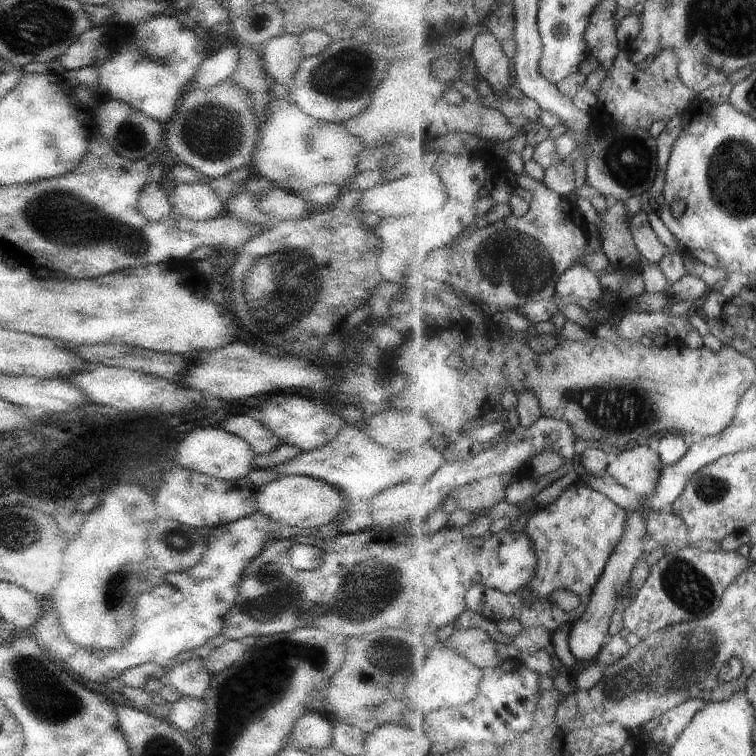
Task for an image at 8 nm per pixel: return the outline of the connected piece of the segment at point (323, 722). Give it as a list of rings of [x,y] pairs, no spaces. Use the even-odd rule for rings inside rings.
[[[313,711],[296,722],[291,736],[306,749],[329,748],[333,740],[333,722],[323,713]]]

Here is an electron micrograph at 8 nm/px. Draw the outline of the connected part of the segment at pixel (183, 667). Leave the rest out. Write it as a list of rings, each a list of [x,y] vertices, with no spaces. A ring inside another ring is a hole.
[[[201,656],[176,664],[173,668],[166,668],[166,676],[170,680],[170,685],[174,686],[182,696],[198,700],[205,698],[213,680],[213,675],[206,670]]]

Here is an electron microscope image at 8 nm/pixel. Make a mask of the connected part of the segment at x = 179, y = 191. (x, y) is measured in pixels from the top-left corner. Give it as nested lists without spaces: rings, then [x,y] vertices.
[[[206,183],[176,184],[169,197],[174,208],[194,221],[216,219],[228,210],[218,194]]]

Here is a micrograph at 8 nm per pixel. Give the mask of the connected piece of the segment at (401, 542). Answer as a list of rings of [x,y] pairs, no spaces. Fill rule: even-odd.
[[[373,526],[358,533],[338,534],[336,538],[330,541],[324,541],[314,536],[307,536],[304,532],[301,535],[292,536],[288,539],[274,538],[274,541],[268,542],[268,546],[264,546],[264,550],[244,570],[238,597],[234,606],[229,611],[223,634],[226,639],[240,641],[250,635],[266,636],[266,634],[284,633],[297,630],[298,628],[319,627],[332,633],[342,634],[346,639],[373,631],[380,631],[382,628],[404,628],[408,632],[414,632],[414,634],[422,634],[424,632],[428,636],[436,632],[436,636],[438,636],[438,630],[440,628],[456,622],[466,612],[468,609],[468,590],[471,590],[472,586],[484,584],[487,588],[499,589],[507,594],[519,593],[535,581],[536,574],[539,574],[539,565],[539,555],[536,554],[535,542],[532,542],[530,534],[525,530],[523,532],[508,532],[508,530],[505,530],[498,532],[498,534],[489,532],[489,534],[482,536],[482,538],[470,538],[470,536],[466,536],[462,532],[462,529],[456,530],[456,528],[448,528],[447,526],[441,532],[438,532],[438,534],[434,534],[434,536],[424,536],[424,534],[422,536],[414,536],[414,534],[406,534],[405,530],[404,532],[384,530],[384,528],[378,530],[377,526]],[[299,543],[318,546],[320,550],[324,550],[324,558],[320,567],[314,568],[313,570],[296,570],[294,568],[290,561],[290,554],[292,548]]]

